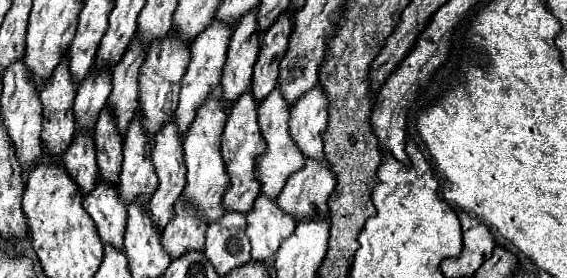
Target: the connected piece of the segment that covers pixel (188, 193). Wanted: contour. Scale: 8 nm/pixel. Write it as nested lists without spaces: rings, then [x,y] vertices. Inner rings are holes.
[[[212,95],[212,99],[208,99],[208,103],[204,103],[204,107],[200,107],[200,111],[196,113],[196,119],[192,121],[192,127],[188,129],[188,135],[182,137],[184,141],[184,161],[188,167],[188,175],[186,175],[186,187],[184,187],[184,197],[192,199],[202,215],[206,223],[212,223],[216,219],[222,217],[222,199],[224,193],[230,187],[230,179],[222,161],[222,153],[220,153],[220,135],[226,123],[226,103],[218,97]]]

